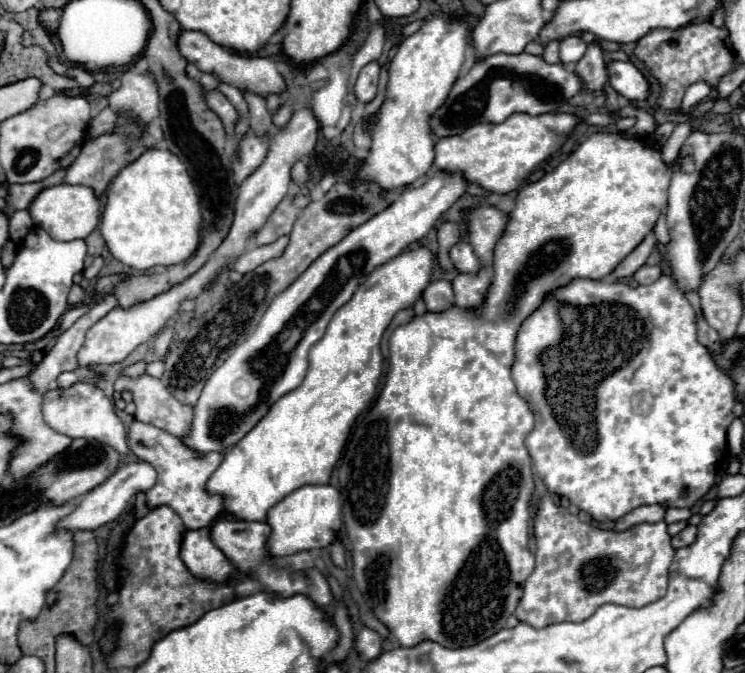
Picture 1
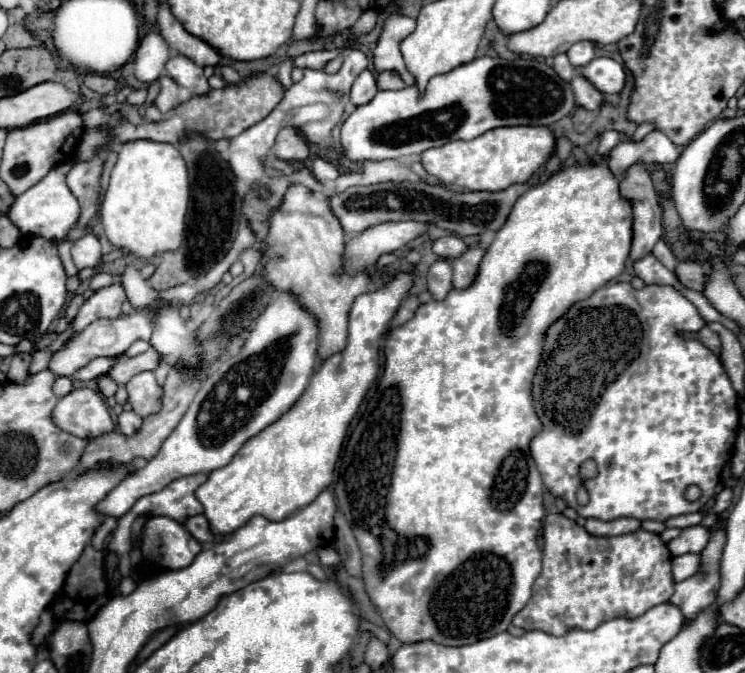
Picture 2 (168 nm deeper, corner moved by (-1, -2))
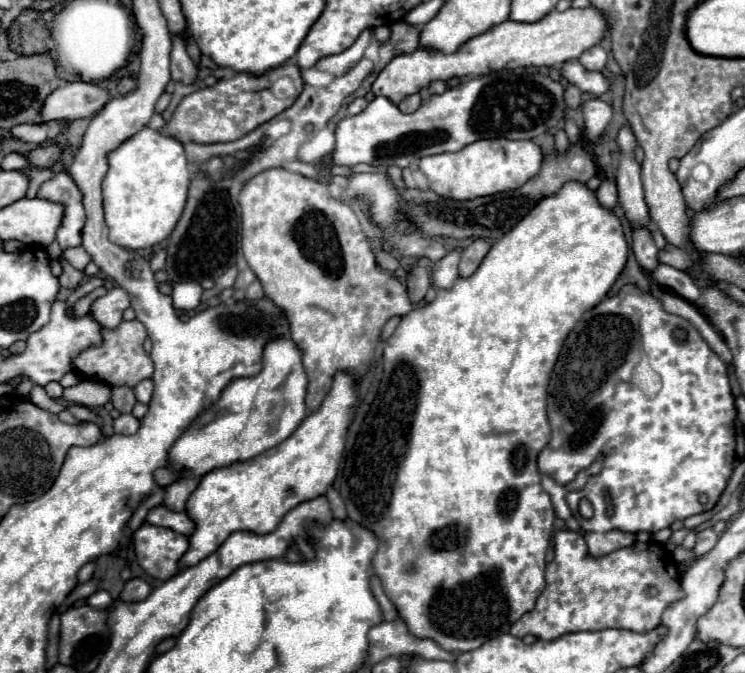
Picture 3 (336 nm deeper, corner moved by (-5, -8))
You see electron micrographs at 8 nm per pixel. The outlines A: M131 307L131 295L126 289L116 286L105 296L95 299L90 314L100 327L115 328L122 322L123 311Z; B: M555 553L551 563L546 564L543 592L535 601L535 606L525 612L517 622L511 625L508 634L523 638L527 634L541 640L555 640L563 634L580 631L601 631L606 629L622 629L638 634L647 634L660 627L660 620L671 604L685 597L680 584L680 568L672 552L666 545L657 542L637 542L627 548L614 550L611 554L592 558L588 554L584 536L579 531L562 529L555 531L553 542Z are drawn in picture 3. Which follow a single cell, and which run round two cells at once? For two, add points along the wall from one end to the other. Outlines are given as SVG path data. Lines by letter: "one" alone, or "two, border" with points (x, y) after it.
A: one
B: one

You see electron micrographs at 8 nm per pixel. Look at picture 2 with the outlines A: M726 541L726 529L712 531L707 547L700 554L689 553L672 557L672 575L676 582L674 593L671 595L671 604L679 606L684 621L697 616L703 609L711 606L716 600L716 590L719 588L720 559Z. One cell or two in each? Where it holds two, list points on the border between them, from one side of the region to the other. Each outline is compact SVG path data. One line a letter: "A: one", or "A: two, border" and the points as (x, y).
A: two, border (701, 553), (700, 570), (676, 582)

